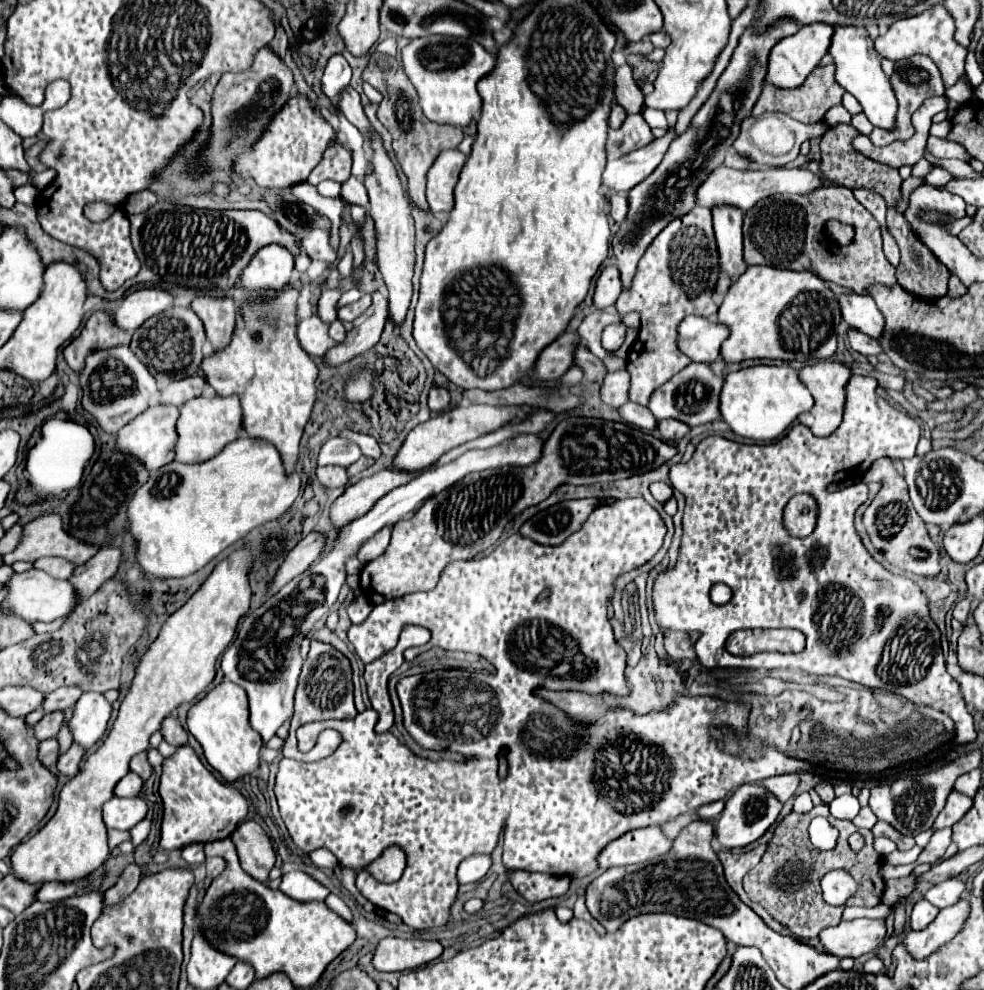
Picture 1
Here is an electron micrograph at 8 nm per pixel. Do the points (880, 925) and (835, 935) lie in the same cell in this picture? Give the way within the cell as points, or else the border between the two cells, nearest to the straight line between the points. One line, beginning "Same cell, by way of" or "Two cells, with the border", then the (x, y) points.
Same cell, by way of (857, 932)

